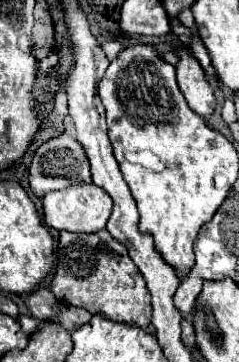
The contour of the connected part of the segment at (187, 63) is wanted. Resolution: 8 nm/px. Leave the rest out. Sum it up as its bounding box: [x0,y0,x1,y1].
[176,49,216,119]

